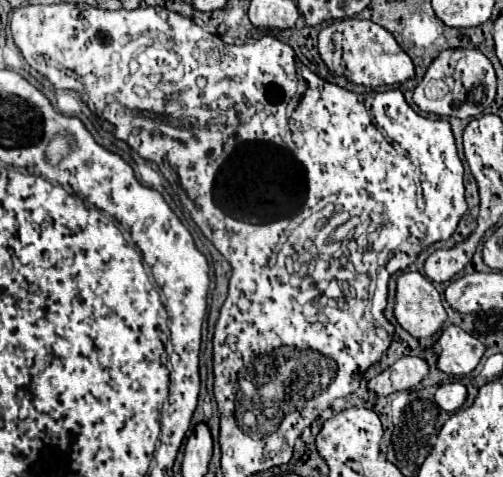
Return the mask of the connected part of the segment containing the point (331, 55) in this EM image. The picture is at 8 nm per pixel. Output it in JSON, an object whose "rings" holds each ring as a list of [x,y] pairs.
{"rings":[[[346,18],[326,26],[318,36],[318,52],[334,74],[340,74],[350,82],[364,84],[368,88],[402,84],[414,76],[414,64],[410,56],[398,46],[388,30],[370,20]]]}

